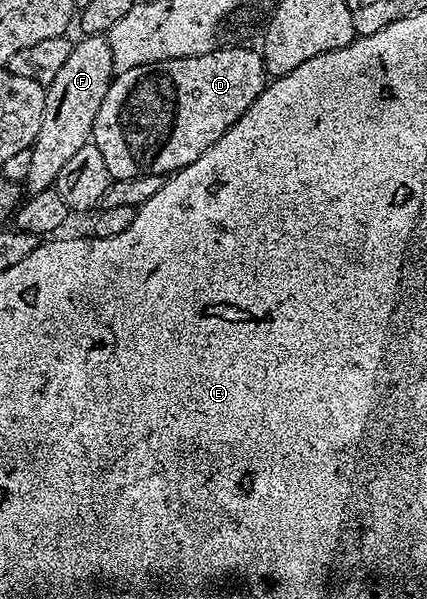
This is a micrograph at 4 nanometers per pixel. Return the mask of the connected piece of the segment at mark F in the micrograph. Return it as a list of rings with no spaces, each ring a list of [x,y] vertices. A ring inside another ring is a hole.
[[[83,35],[81,39],[82,41],[74,44],[72,54],[68,54],[64,67],[56,74],[56,78],[52,78],[52,82],[45,85],[44,118],[40,118],[40,134],[34,139],[30,151],[32,166],[28,166],[28,174],[24,181],[25,187],[30,187],[31,193],[55,187],[55,180],[60,174],[61,168],[71,161],[75,153],[79,153],[81,147],[91,143],[94,134],[94,119],[100,110],[100,102],[104,102],[104,94],[108,94],[110,82],[116,75],[112,62],[112,50],[105,35]]]

